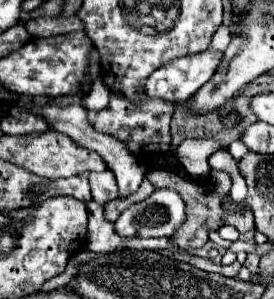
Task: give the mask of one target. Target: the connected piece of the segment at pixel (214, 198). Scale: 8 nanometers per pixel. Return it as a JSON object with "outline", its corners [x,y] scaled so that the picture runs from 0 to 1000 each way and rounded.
{"outline":[[[555,565],[533,579],[533,592],[555,605],[562,625],[620,625],[635,639],[650,639],[664,652],[664,666],[679,672],[679,739],[672,753],[628,786],[628,806],[657,826],[657,833],[701,833],[701,826],[737,826],[759,806],[759,766],[796,766],[803,746],[825,753],[854,753],[876,779],[898,773],[934,773],[927,759],[927,726],[912,706],[876,706],[876,712],[818,712],[814,679],[839,662],[836,649],[807,656],[774,639],[766,605],[715,605],[701,612],[701,599],[657,585],[650,572],[606,572],[606,565]]]}

